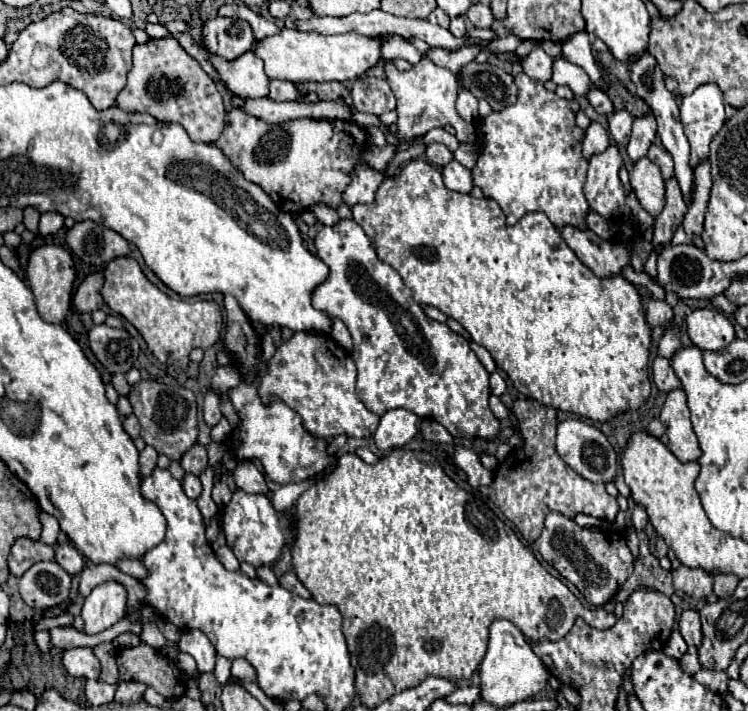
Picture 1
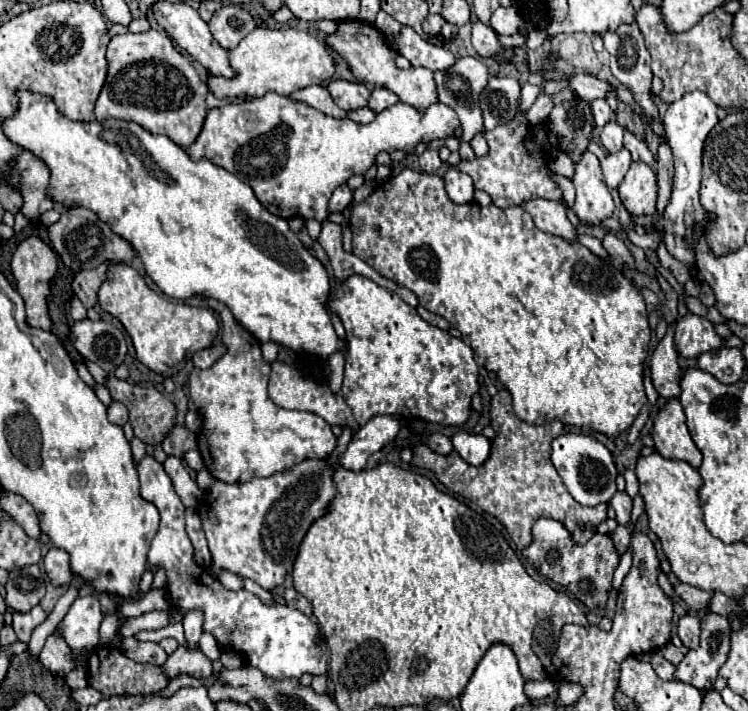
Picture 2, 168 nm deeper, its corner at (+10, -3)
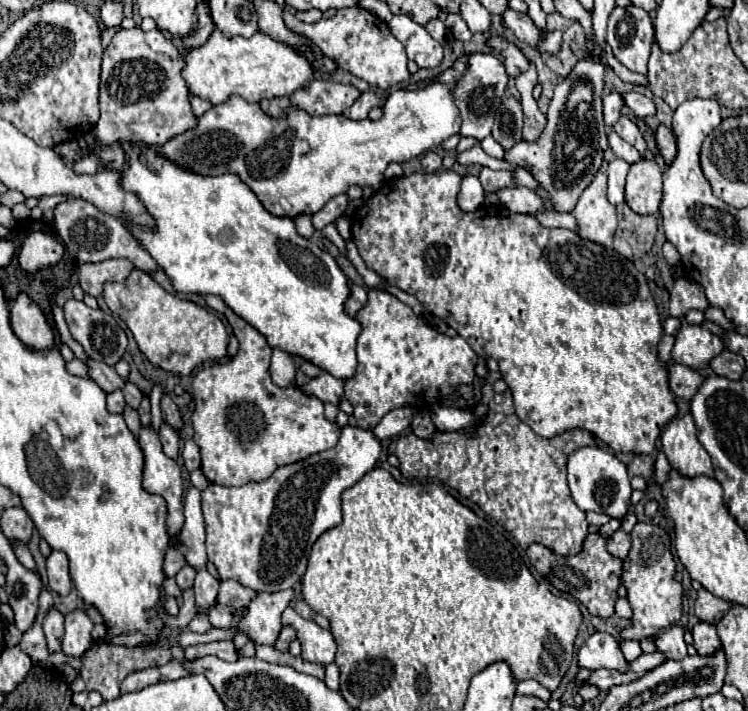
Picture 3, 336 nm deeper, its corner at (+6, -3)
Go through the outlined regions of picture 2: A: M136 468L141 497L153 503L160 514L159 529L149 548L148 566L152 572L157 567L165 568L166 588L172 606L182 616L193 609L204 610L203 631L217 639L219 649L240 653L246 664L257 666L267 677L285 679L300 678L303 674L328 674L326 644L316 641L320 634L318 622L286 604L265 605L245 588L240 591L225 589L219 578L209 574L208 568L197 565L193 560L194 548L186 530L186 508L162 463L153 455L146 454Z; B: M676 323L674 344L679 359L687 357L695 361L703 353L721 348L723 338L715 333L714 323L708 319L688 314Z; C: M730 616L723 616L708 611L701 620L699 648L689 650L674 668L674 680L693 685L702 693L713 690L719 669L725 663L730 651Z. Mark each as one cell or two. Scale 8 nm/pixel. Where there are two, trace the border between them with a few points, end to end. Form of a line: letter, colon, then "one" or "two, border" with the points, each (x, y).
A: one
B: one
C: one

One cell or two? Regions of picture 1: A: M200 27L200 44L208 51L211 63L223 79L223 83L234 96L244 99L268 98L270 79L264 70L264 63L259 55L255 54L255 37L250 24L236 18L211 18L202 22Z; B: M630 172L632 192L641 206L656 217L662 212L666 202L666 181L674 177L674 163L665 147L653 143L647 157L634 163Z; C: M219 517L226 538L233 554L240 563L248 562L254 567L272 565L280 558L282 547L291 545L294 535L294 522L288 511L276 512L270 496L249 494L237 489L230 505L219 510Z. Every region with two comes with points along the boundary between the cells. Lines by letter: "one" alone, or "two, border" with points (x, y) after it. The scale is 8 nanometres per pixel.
A: two, border (253, 49), (248, 49), (234, 60), (225, 60), (215, 54), (210, 55)
B: two, border (646, 157), (658, 167), (665, 181)
C: one

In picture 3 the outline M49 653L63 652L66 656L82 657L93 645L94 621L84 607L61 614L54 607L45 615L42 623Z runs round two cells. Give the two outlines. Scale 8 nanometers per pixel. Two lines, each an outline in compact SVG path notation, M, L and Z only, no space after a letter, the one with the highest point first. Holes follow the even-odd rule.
M54 607L45 615L42 623L47 649L49 653L62 652L62 636L64 634L64 614Z
M84 607L64 614L64 634L62 652L66 656L82 657L93 645L92 632L94 621L87 615Z

